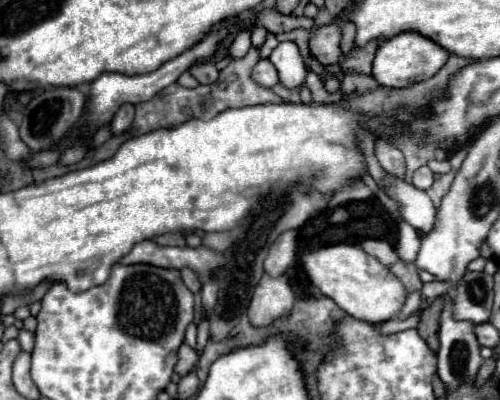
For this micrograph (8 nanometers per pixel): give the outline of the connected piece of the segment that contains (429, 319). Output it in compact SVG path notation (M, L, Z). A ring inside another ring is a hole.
M437 298L435 302L431 302L431 304L421 312L421 322L419 322L419 326L417 326L419 336L429 344L429 348L431 348L433 352L439 350L437 332L439 332L439 314L441 314L443 302L445 302L445 298Z

